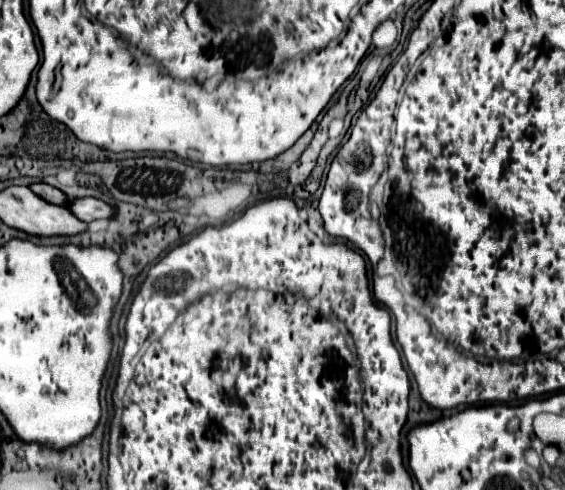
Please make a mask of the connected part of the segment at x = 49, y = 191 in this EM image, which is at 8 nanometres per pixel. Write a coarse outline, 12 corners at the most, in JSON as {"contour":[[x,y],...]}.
{"contour":[[44,182],[30,190],[50,204],[66,206],[66,194]]}

